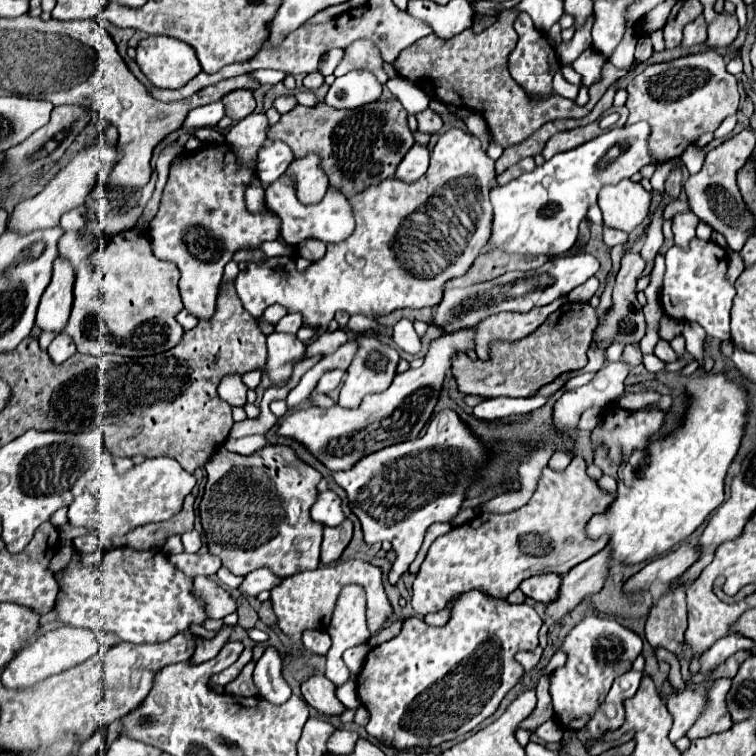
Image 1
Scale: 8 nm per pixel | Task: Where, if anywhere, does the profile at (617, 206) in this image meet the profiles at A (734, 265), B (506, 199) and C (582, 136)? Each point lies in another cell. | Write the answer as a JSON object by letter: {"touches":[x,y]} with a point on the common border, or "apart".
{"A":"apart","B":{"touches":[610,184]},"C":"apart"}

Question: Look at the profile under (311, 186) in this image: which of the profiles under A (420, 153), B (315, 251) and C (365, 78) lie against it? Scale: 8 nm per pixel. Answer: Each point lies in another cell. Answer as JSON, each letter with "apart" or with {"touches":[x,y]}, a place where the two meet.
{"A":"apart","B":"apart","C":"apart"}

